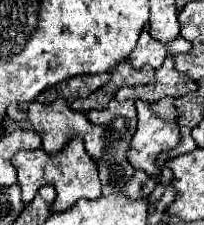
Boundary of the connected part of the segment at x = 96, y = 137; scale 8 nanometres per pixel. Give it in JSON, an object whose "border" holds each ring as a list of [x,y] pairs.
{"border":[[[63,98],[55,100],[53,104],[47,104],[47,106],[45,104],[37,104],[37,102],[29,104],[29,122],[33,124],[35,132],[41,136],[45,152],[59,152],[71,138],[81,136],[85,140],[85,148],[87,148],[87,152],[89,152],[89,156],[93,160],[99,160],[103,156],[103,148],[105,148],[105,138],[103,138],[105,130],[103,130],[103,126],[91,124],[85,118],[83,112],[71,110]]]}

